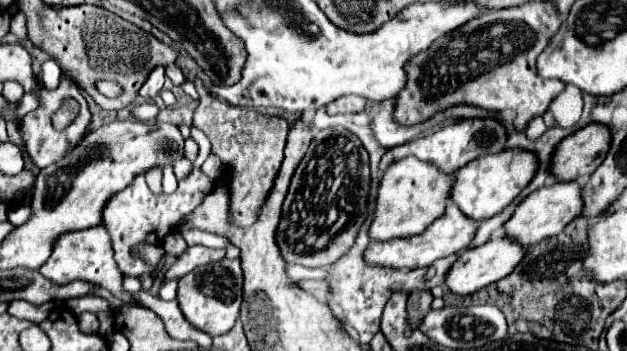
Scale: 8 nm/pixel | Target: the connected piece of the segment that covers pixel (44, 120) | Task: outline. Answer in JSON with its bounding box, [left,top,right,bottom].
[20,77,90,167]

